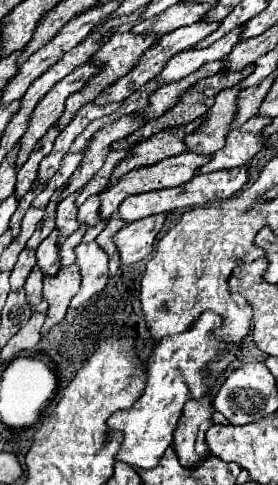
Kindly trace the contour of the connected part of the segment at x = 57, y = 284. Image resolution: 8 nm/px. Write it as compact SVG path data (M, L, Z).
M76 263L60 267L60 271L54 277L44 277L44 297L50 303L50 307L42 333L46 333L50 327L58 325L64 319L70 299L78 293L78 289L80 289L80 269Z

